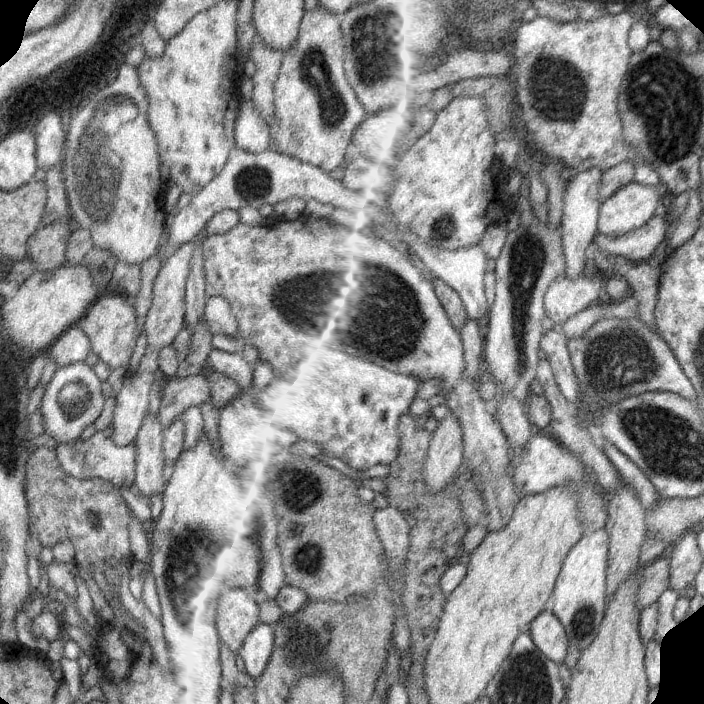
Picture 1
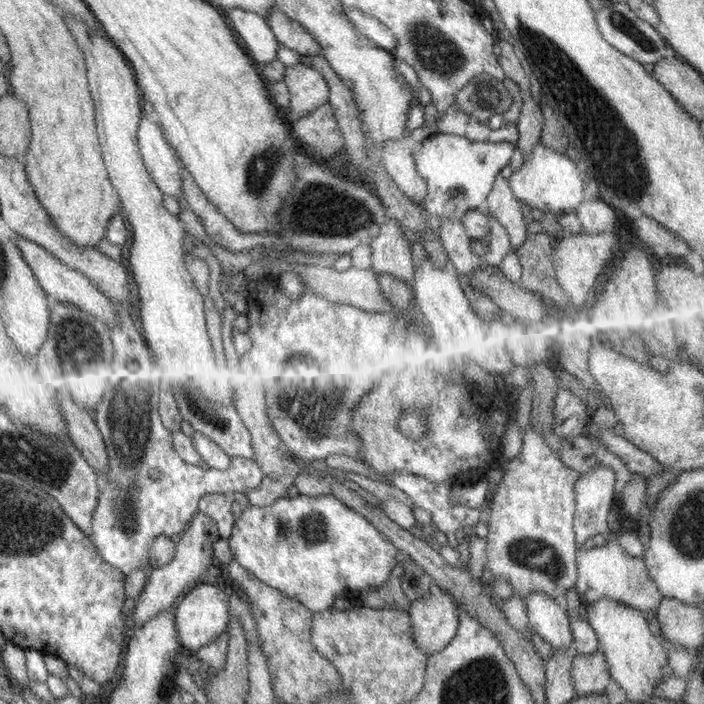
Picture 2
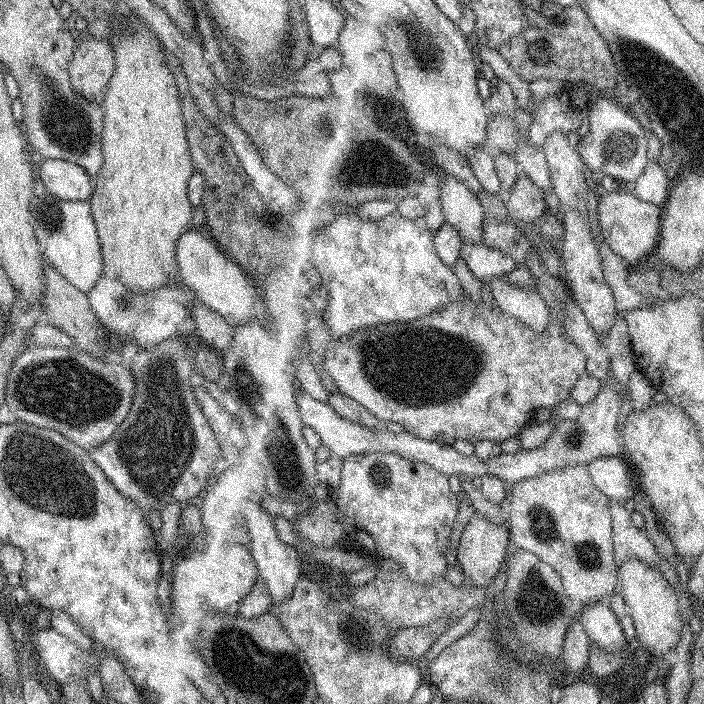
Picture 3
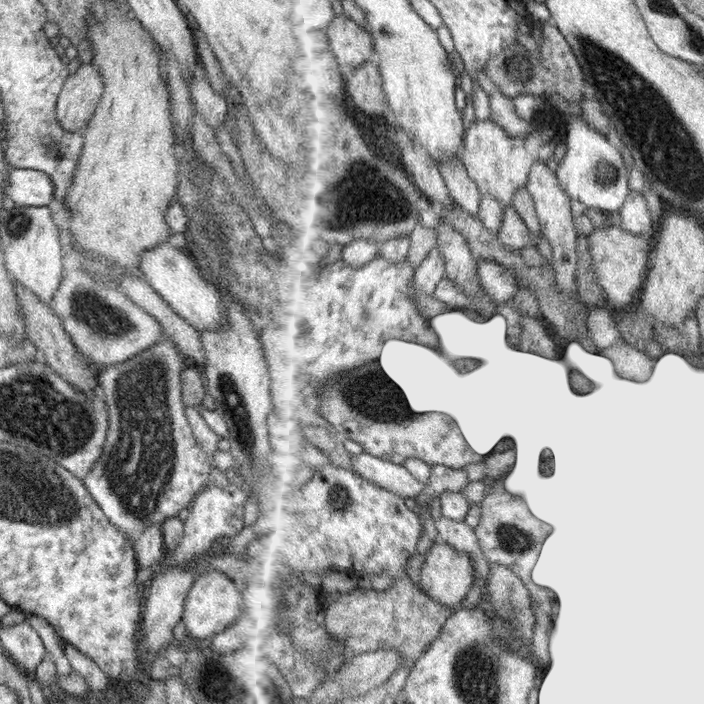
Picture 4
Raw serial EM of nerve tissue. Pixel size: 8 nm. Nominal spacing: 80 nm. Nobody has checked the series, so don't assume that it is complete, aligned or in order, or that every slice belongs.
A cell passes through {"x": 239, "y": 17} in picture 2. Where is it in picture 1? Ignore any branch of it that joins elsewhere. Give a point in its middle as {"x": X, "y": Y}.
{"x": 255, "y": 650}

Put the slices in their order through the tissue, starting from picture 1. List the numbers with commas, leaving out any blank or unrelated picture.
1, 3, 4, 2

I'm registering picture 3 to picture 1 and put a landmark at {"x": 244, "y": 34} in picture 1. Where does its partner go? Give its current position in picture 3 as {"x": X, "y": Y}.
{"x": 662, "y": 549}

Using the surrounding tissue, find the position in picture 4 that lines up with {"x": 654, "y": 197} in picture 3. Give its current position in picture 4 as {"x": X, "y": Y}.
{"x": 637, "y": 227}

